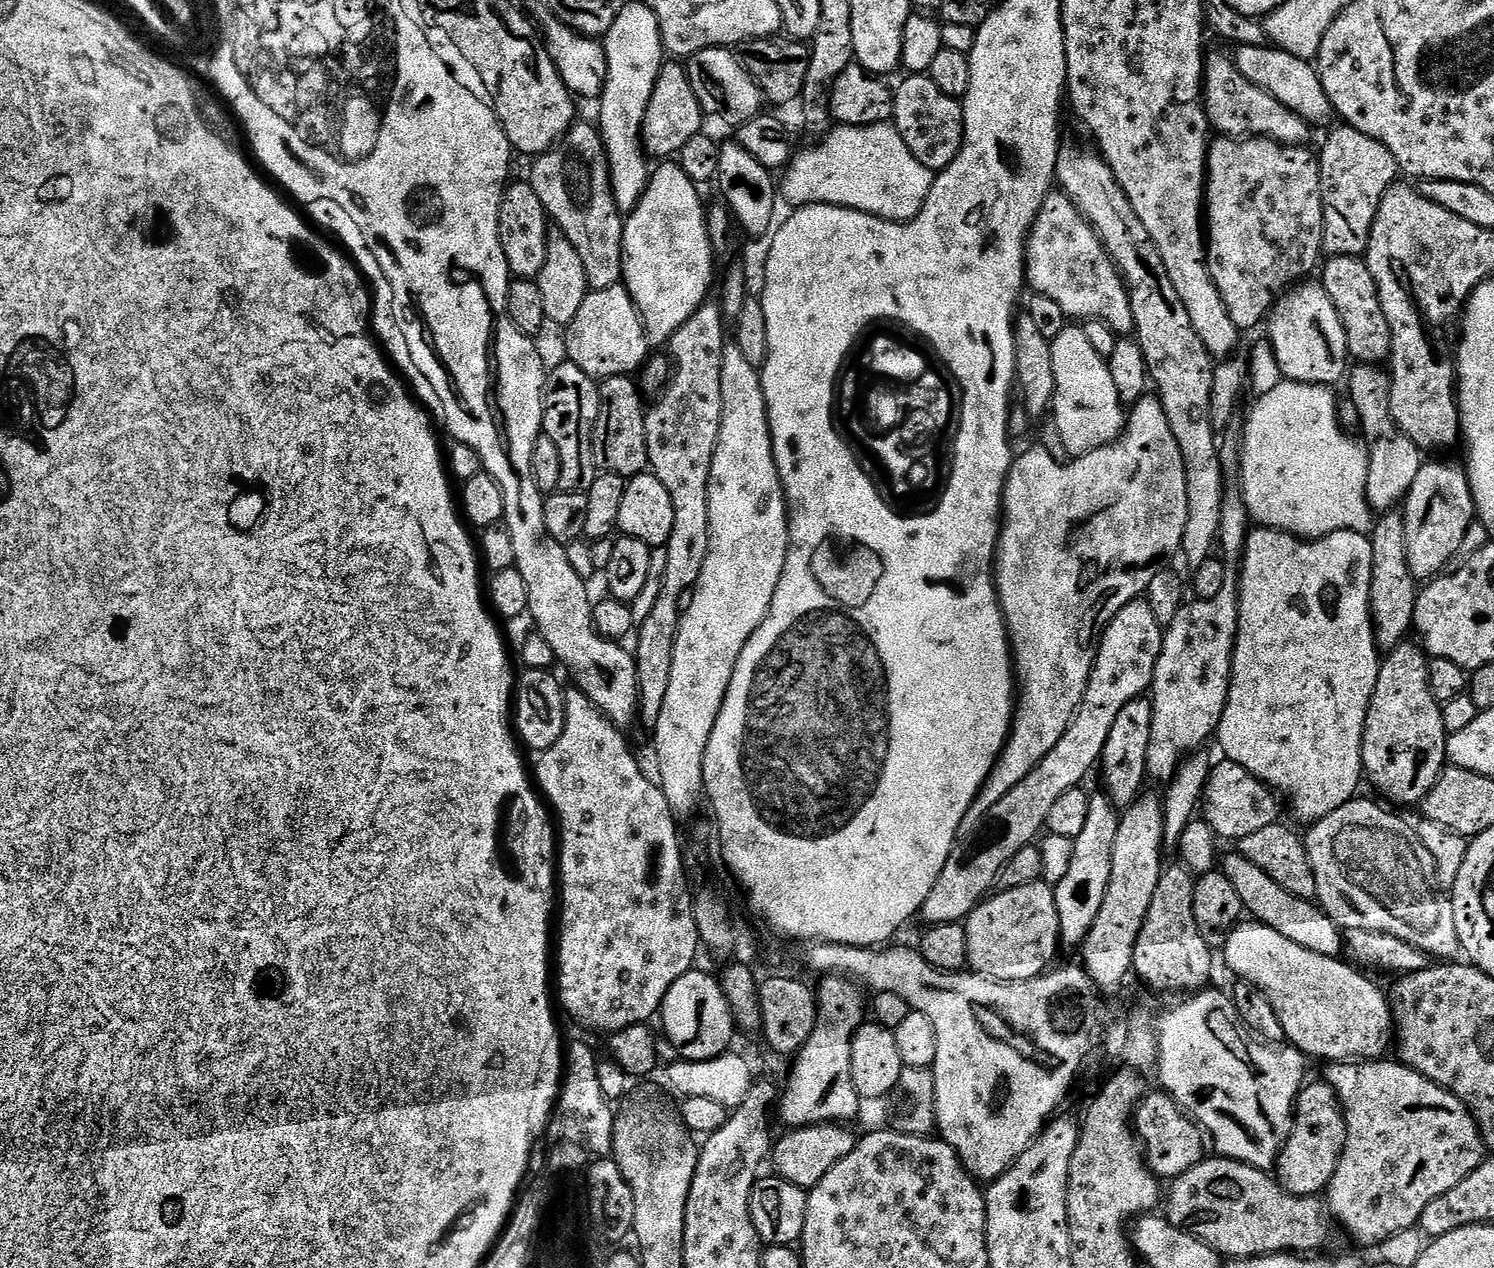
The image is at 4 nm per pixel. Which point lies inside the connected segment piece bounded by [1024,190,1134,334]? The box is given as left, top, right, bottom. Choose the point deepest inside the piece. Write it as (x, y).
(1064, 260)

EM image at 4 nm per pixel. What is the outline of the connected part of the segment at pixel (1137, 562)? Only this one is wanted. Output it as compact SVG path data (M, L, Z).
M1146 394L1138 403L1131 405L1130 411L1126 416L1126 423L1123 432L1113 444L1102 446L1093 452L1087 452L1085 456L1078 456L1069 459L1065 464L1059 464L1041 446L1028 448L1024 453L1017 455L1013 459L1008 477L1004 483L1004 498L1002 501L1002 515L1000 518L1000 537L996 543L996 562L994 565L994 579L996 581L996 593L1000 599L1000 609L1004 611L1004 625L1008 628L1008 642L1012 654L1014 665L1014 679L1018 685L1018 695L1014 700L1014 711L1012 714L1012 728L1008 732L1008 741L1004 743L1004 749L1000 752L992 773L986 778L982 790L974 798L974 802L966 810L962 822L958 826L956 844L963 846L964 843L972 841L972 835L976 833L976 828L982 823L982 818L986 818L988 811L992 809L1004 795L1010 794L1054 746L1066 734L1078 706L1082 702L1082 694L1086 694L1086 682L1092 673L1092 667L1096 661L1096 649L1100 642L1100 635L1104 633L1104 627L1126 606L1137 598L1145 595L1146 589L1150 586L1150 578L1158 571L1161 563L1160 556L1168 556L1174 552L1174 532L1172 536L1172 500L1164 493L1164 448L1175 449L1174 434L1170 431L1170 422L1166 418L1166 410L1162 410L1160 397L1156 394Z

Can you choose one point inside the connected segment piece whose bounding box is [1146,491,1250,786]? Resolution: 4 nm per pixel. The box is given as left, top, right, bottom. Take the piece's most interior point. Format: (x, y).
(1191, 682)

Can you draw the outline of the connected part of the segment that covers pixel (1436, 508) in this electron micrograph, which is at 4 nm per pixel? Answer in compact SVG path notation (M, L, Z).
M1424 462L1414 484L1402 501L1406 522L1406 554L1412 576L1417 582L1427 582L1444 572L1446 562L1458 554L1462 537L1476 520L1476 507L1468 473L1456 464Z

